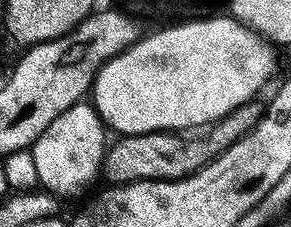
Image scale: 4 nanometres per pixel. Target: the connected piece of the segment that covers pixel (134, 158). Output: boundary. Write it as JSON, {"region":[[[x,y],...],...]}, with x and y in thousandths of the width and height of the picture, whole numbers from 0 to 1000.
{"region":[[[859,445],[821,463],[742,542],[722,542],[687,586],[584,586],[509,577],[502,595],[416,595],[405,630],[371,634],[354,789],[375,815],[474,806],[495,789],[639,789],[684,744],[708,736],[746,687],[763,683],[808,621],[832,612],[852,577],[911,511],[914,458]]]}

